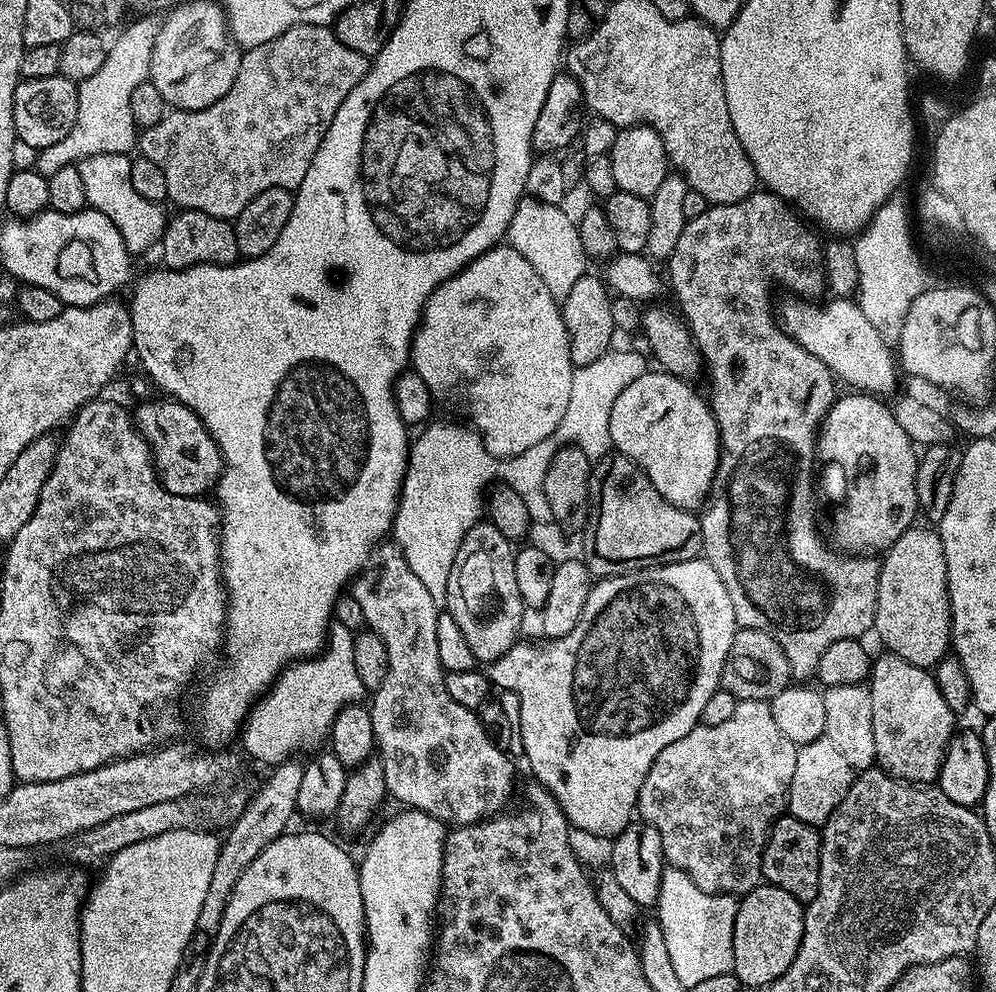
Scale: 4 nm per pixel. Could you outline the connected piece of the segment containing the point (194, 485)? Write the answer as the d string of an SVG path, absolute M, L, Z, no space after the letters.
M171 398L152 399L137 403L140 405L136 412L134 408L134 423L136 431L142 434L142 438L148 443L148 449L152 451L155 475L162 486L170 490L170 494L200 498L211 493L220 480L220 470L224 467L224 455L220 453L216 439L208 433L194 409Z

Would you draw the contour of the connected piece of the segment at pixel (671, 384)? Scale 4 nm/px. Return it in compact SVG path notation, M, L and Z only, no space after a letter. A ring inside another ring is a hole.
M646 370L642 374L642 378L634 378L634 382L630 382L630 386L626 386L626 390L622 390L622 394L618 394L617 400L614 401L614 410L610 410L610 438L612 439L613 449L634 461L646 474L646 478L650 478L654 490L658 490L658 494L662 494L662 498L666 498L666 502L689 510L703 509L712 491L712 480L716 477L716 471L720 465L720 431L716 426L716 419L712 409L708 406L707 399L701 393L699 396L692 389L695 387L689 381L680 380L677 376L671 376L669 372L663 370L655 371Z

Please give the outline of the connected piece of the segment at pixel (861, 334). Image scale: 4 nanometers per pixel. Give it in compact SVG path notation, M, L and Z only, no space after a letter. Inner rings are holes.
M788 298L784 305L779 305L778 316L782 321L782 327L792 339L797 340L804 349L814 358L821 360L823 364L832 372L833 376L844 380L849 384L849 389L859 390L864 394L882 394L880 392L892 392L896 388L896 374L898 375L898 360L890 349L889 341L884 336L874 330L870 323L870 318L862 314L859 303L852 298L832 298L829 304L824 304L819 308L816 302L808 298Z

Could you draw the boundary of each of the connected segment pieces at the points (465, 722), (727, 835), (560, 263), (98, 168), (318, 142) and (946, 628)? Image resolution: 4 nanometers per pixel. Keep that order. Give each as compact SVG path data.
M381 542L377 544L372 549L372 554L368 557L367 564L360 569L358 575L353 579L350 585L350 593L358 600L359 605L362 606L367 627L374 634L378 634L378 638L382 638L382 642L386 646L386 658L388 659L386 679L382 682L382 686L378 686L371 693L372 704L370 703L370 711L372 713L372 721L374 722L378 759L380 759L382 766L386 770L386 790L388 791L388 796L391 799L396 799L400 806L407 806L409 809L430 814L435 820L441 821L448 826L477 824L480 820L486 820L490 816L495 816L505 811L509 807L508 799L512 796L512 787L516 784L516 768L512 765L514 763L513 757L501 745L495 744L492 741L488 729L484 727L483 719L473 709L466 706L458 706L458 702L454 702L454 698L450 698L450 693L446 690L446 682L444 681L446 665L440 661L441 609L438 607L438 601L430 598L430 590L426 590L426 586L422 586L422 581L414 574L414 570L410 570L410 562L406 562L399 544L395 542Z
M741 700L726 722L718 726L699 723L686 738L670 742L670 746L654 758L654 766L650 766L646 782L642 782L638 805L639 815L644 815L641 816L643 823L654 826L662 838L665 861L690 874L704 892L743 898L750 890L759 888L762 854L772 823L788 803L797 747L778 730L768 700Z
M525 194L520 197L506 233L507 243L518 250L534 270L538 270L542 282L546 282L546 290L550 290L557 302L562 302L566 294L570 294L578 278L586 275L587 268L584 267L590 264L582 250L582 238L578 238L576 220L568 217L564 210L561 205L547 204Z
M94 154L90 158L81 160L76 165L78 174L82 174L82 183L86 190L88 207L106 214L118 234L122 234L122 242L126 242L126 250L129 254L144 252L147 248L155 249L164 235L163 207L160 204L150 202L142 198L142 194L134 191L130 182L130 166L132 160L125 154Z
M299 24L286 30L286 34L278 34L278 38L270 42L262 42L262 46L247 49L240 57L234 86L230 86L228 93L218 98L218 102L197 112L165 111L162 122L143 129L138 136L139 155L150 158L150 162L155 162L158 170L162 170L162 175L166 177L168 200L176 203L177 209L198 210L229 222L235 221L236 216L242 214L244 207L258 194L262 194L262 190L271 188L295 190L302 182L302 178L306 178L306 170L310 170L310 162L314 154L318 154L318 146L322 146L322 138L326 130L330 130L330 122L334 122L334 114L338 114L338 106L342 106L342 102L346 102L346 94L350 94L350 90L354 90L358 82L362 82L362 78L368 72L369 63L369 57L358 54L358 50L350 50L350 46L342 46L342 42L338 42L335 31L329 25Z
M913 526L904 531L902 538L888 547L880 560L878 578L878 602L876 603L875 635L880 635L883 647L889 652L906 658L919 668L935 669L939 660L949 655L952 643L952 615L946 578L946 554L942 550L942 538L935 527Z

